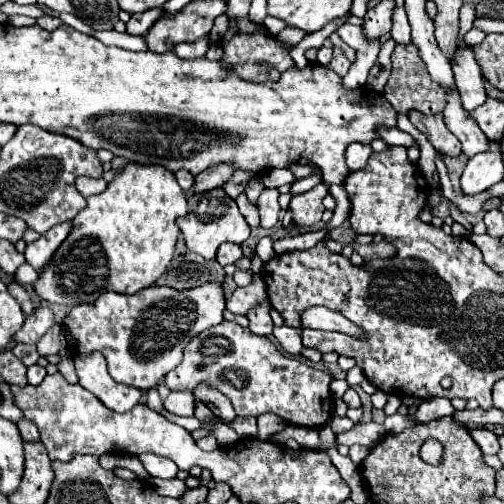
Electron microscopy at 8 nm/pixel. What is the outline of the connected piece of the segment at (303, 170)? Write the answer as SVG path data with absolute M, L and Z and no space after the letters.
M296 163L288 166L287 169L289 169L294 174L296 179L301 179L310 175L310 173L317 171L319 168L314 165L308 165L308 164L302 165Z

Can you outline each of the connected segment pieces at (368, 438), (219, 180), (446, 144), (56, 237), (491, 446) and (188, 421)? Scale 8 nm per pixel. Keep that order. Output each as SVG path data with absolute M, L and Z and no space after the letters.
M374 421L370 423L356 423L350 431L336 435L338 443L344 445L366 445L366 447L374 447L382 437L384 437L386 429Z
M228 163L208 167L204 173L196 175L194 191L202 193L202 191L208 191L208 189L214 189L214 187L222 187L234 173L236 173L236 167L228 165Z
M408 111L408 119L412 121L412 125L422 131L428 141L434 145L436 151L444 153L444 155L458 155L460 149L460 141L450 133L450 129L444 123L444 115L436 113L436 115L424 115L420 111Z
M64 221L64 223L58 223L54 225L48 233L44 233L44 237L40 237L38 241L26 245L26 261L36 269L44 269L50 259L54 257L54 253L58 251L58 247L66 241L66 237L70 235L70 229L72 229L72 221Z
M474 427L474 429L468 429L468 433L476 441L476 445L482 449L484 455L496 455L498 453L498 439L496 439L494 431Z
M164 413L164 417L166 419L170 419L172 423L178 423L178 425L182 425L184 429L188 429L188 431L196 431L196 429L208 429L206 425L202 425L196 417L176 417L176 415L172 415L172 413Z

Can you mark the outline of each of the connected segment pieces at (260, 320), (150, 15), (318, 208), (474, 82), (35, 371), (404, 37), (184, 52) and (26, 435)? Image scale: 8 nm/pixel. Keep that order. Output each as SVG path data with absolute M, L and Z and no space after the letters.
M264 301L264 305L258 305L256 309L252 309L252 313L248 313L250 331L252 333L264 335L264 337L270 337L272 335L274 323L272 323L272 317L268 315L268 309L270 309L270 303Z
M158 7L158 9L148 9L148 11L144 11L144 13L136 13L136 15L132 15L132 19L126 23L126 27L128 27L128 33L132 33L132 35L146 35L148 33L148 29L160 19L164 15L164 9L162 7Z
M324 183L312 187L306 193L294 195L290 201L288 211L292 213L292 223L298 227L314 227L320 223L324 205L322 199L328 195L328 187Z
M470 47L462 53L456 53L452 59L452 69L456 77L456 85L460 87L462 103L468 111L480 107L486 101L486 89L484 89L484 79L480 73L480 67L474 63Z
M30 365L28 367L28 383L30 385L40 385L42 379L46 377L46 369L40 365Z
M396 7L394 9L394 15L392 15L392 21L394 21L394 27L390 31L390 37L396 41L396 43L410 43L410 29L408 29L408 17L404 13L404 7Z
M202 37L192 43L180 43L174 47L174 53L180 55L182 59L198 59L204 57L206 51L208 51L208 37Z
M28 419L18 421L18 429L20 429L20 435L26 443L38 443L40 441L40 433L32 421L28 421Z

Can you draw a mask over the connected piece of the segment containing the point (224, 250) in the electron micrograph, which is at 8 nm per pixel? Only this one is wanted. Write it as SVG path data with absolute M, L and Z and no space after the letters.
M224 243L224 245L220 245L220 249L218 249L218 257L216 257L216 261L220 263L220 265L230 265L230 263L236 263L238 259L242 259L244 255L242 255L242 247L240 245L236 245L236 243Z

